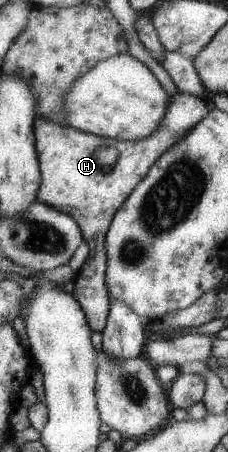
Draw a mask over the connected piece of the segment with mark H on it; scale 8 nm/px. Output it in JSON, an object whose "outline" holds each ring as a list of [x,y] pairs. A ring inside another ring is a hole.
{"outline":[[[178,91],[168,100],[166,114],[158,122],[156,130],[152,134],[148,134],[146,138],[133,141],[99,137],[74,130],[70,126],[52,124],[48,120],[42,120],[39,116],[34,117],[32,134],[34,134],[34,152],[36,153],[40,172],[40,188],[36,192],[36,201],[71,216],[79,226],[83,242],[88,245],[89,252],[74,276],[74,286],[71,294],[72,298],[82,308],[82,312],[86,316],[86,322],[88,322],[88,326],[92,332],[101,333],[104,330],[108,311],[110,310],[108,292],[106,292],[106,286],[104,286],[104,270],[106,270],[104,239],[114,212],[124,202],[124,199],[128,198],[136,183],[144,178],[144,175],[150,170],[150,166],[158,160],[158,157],[163,152],[166,152],[170,146],[176,144],[181,138],[184,138],[200,122],[200,119],[206,116],[210,107],[205,98],[198,98],[198,96]]]}

